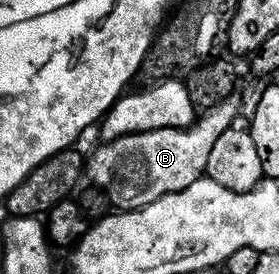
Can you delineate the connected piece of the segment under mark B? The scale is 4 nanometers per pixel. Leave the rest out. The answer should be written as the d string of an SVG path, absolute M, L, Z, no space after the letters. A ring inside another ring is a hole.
M232 98L217 105L207 116L190 128L152 128L135 130L116 140L100 143L100 148L89 156L89 180L101 188L118 211L132 212L145 206L153 206L169 194L189 190L193 182L207 176L209 156L217 138L225 130L236 127L239 116L238 99ZM203 120L203 121L202 121Z

